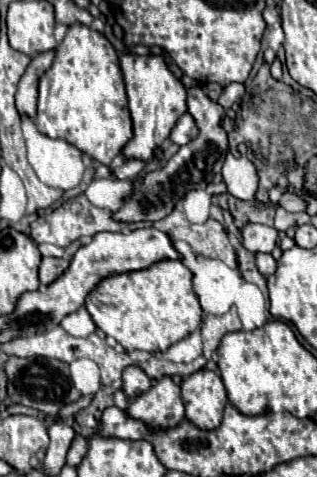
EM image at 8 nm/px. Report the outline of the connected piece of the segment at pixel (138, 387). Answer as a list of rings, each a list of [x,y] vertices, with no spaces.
[[[128,366],[122,374],[122,382],[124,382],[122,390],[128,398],[138,398],[152,386],[152,380],[146,376],[146,372],[140,366]]]

